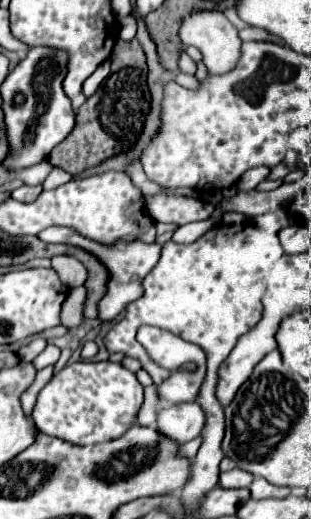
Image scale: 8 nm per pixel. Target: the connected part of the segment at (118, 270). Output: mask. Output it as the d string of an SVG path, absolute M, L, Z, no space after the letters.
M47 227L39 233L39 237L45 241L45 243L69 243L69 245L75 245L75 247L81 247L93 255L97 255L105 267L109 269L111 273L111 279L109 279L109 289L107 289L107 295L99 301L99 317L103 321L111 321L115 319L121 311L125 311L125 307L129 303L133 303L137 297L143 295L143 289L141 289L141 279L157 265L157 259L161 255L161 245L155 245L155 243L141 243L141 241L123 241L123 239L117 239L117 243L97 243L93 239L85 239L83 235L77 235L77 231L73 231L71 227Z

